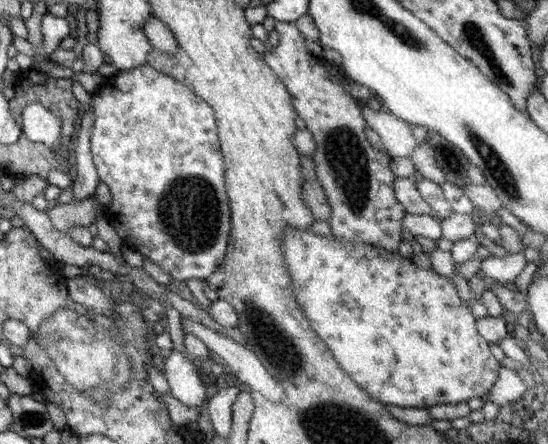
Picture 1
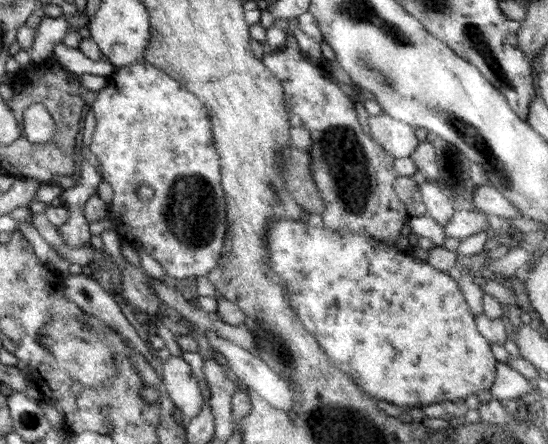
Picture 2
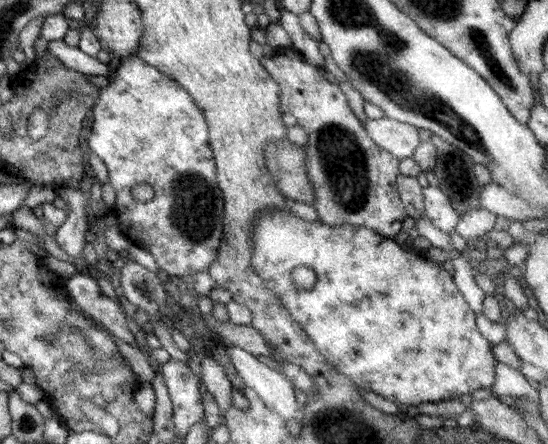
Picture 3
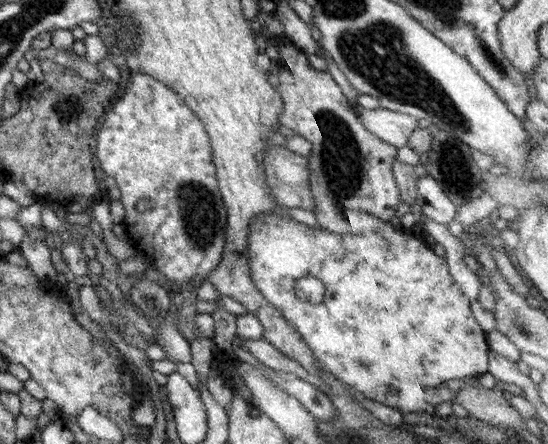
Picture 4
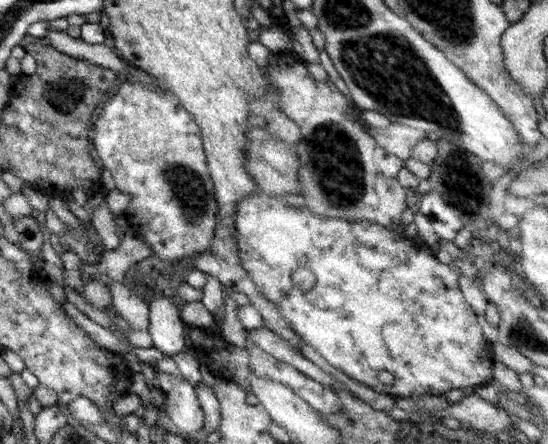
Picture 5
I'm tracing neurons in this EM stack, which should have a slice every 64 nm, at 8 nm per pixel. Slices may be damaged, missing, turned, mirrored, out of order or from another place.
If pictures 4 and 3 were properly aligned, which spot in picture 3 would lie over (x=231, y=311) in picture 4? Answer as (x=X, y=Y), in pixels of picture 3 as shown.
(x=225, y=299)

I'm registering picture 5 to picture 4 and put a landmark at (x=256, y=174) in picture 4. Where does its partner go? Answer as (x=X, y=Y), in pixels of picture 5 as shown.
(x=250, y=162)

